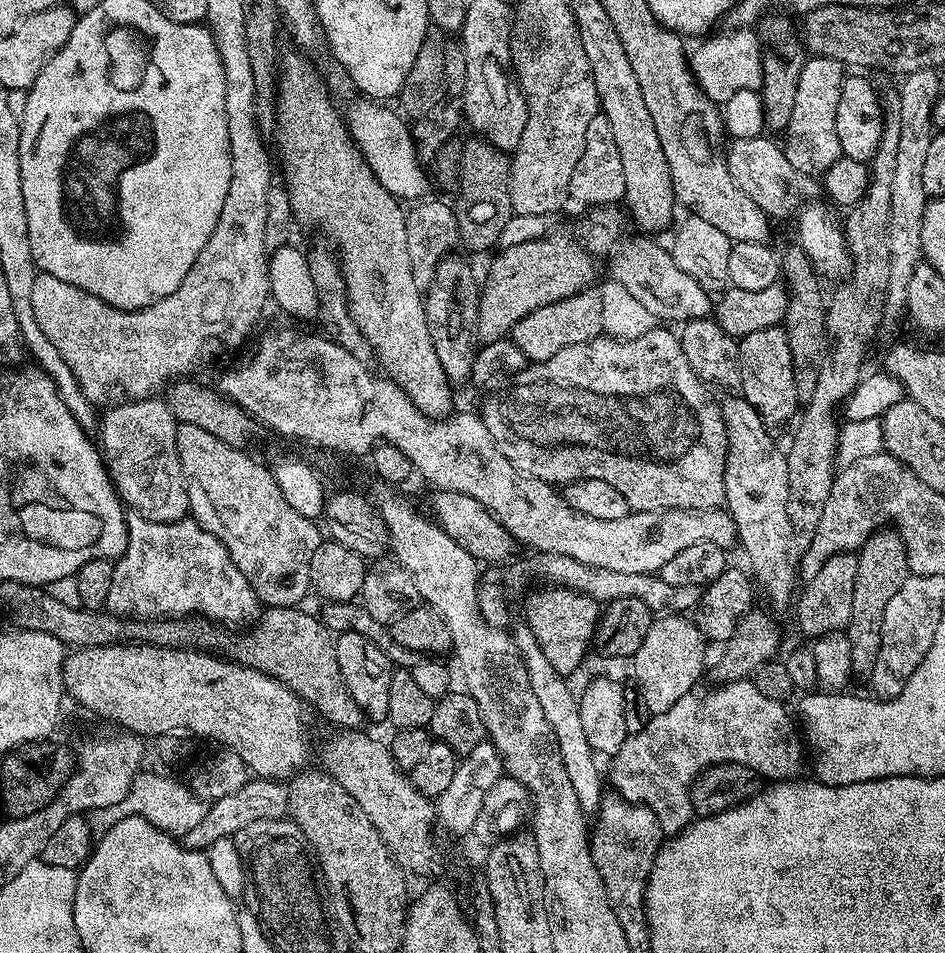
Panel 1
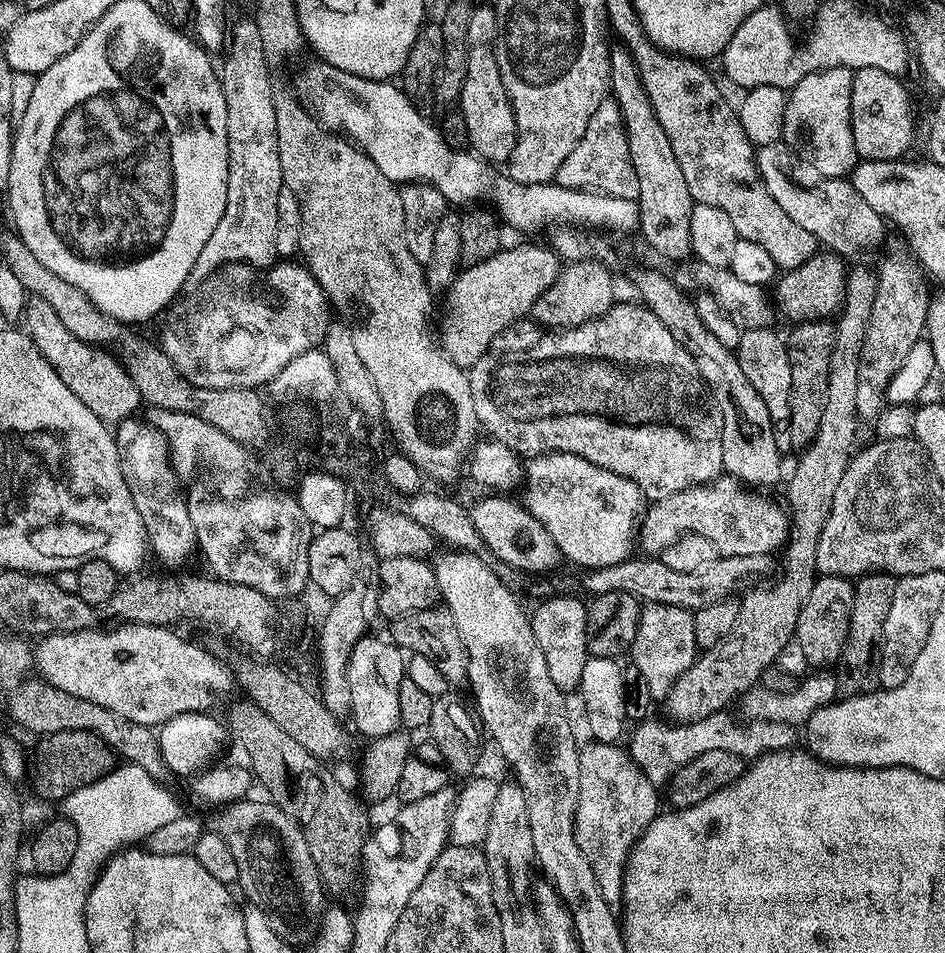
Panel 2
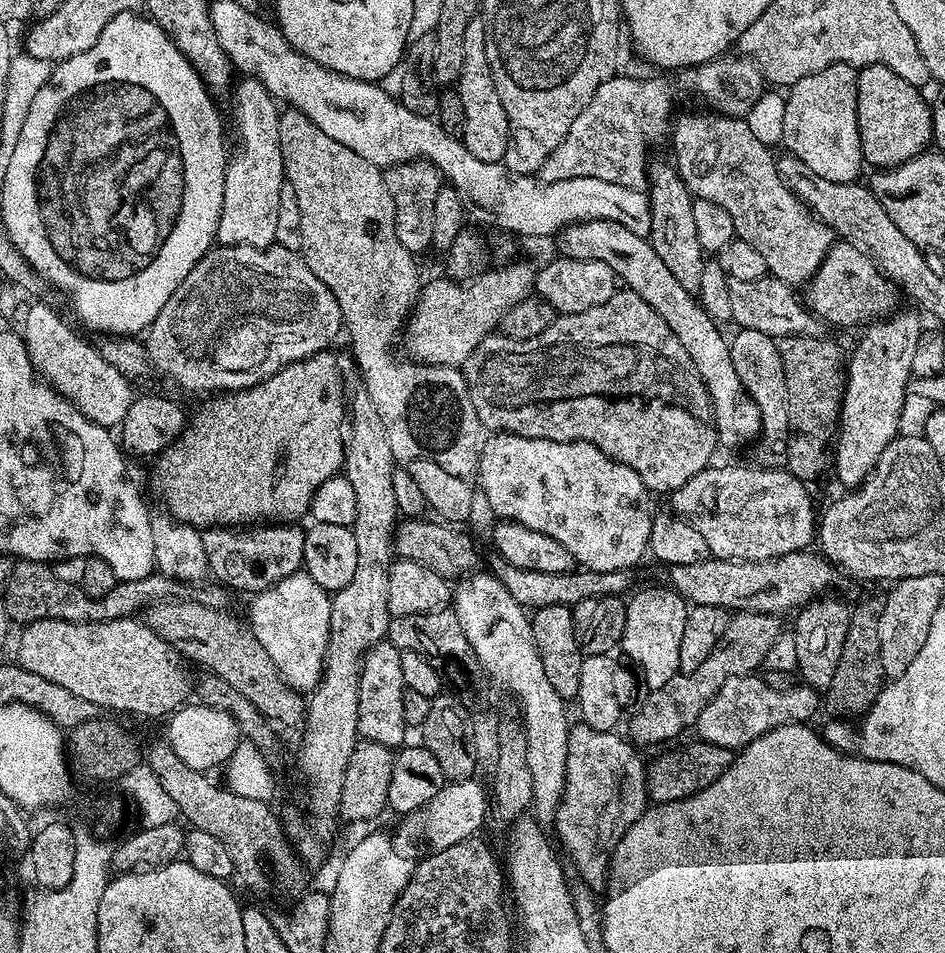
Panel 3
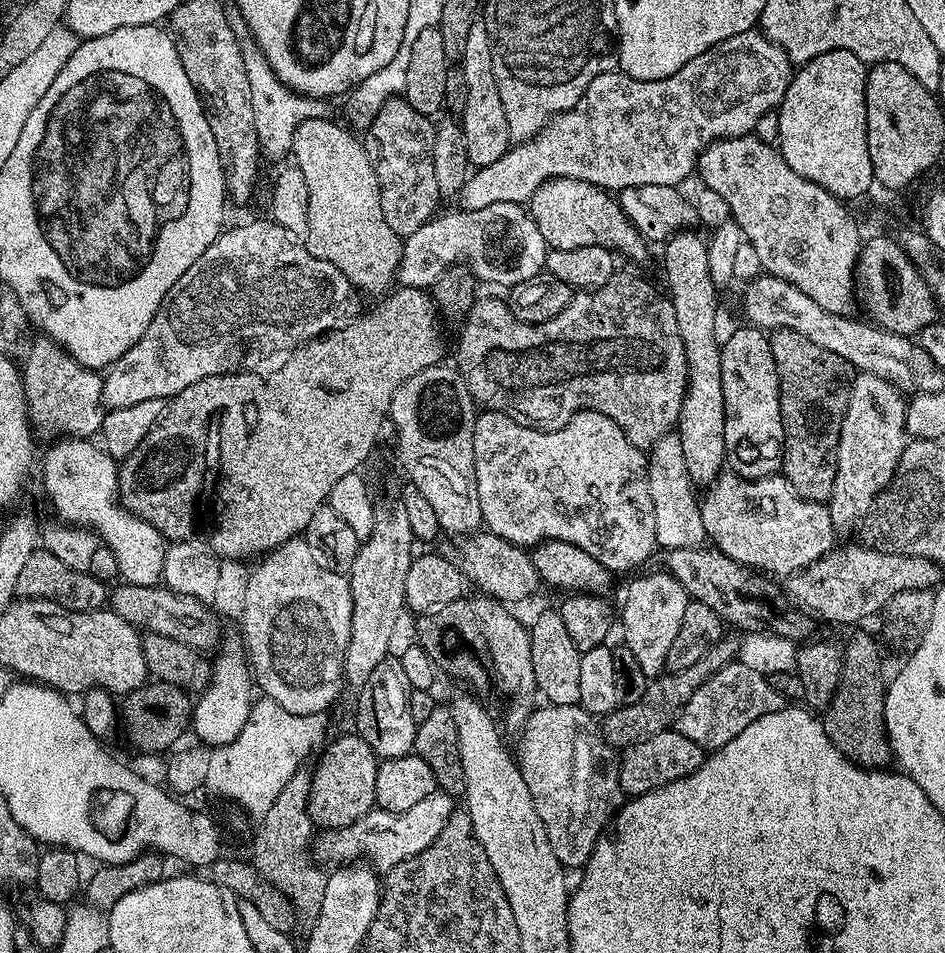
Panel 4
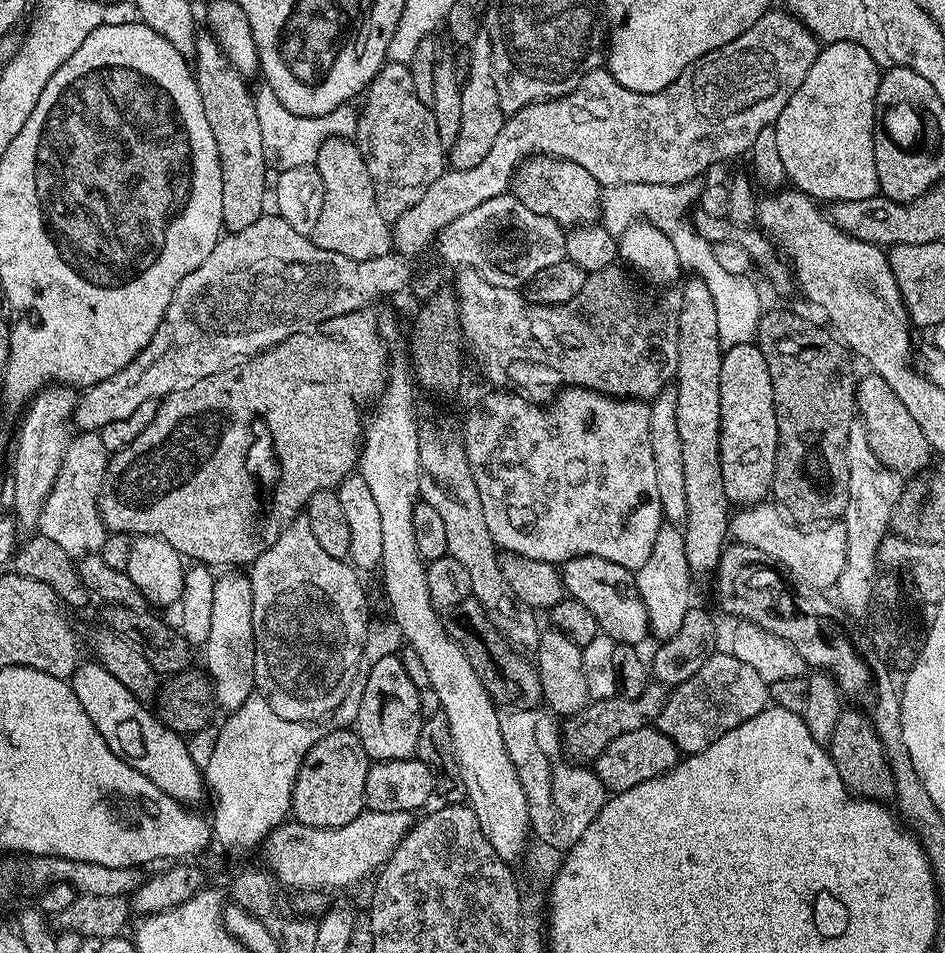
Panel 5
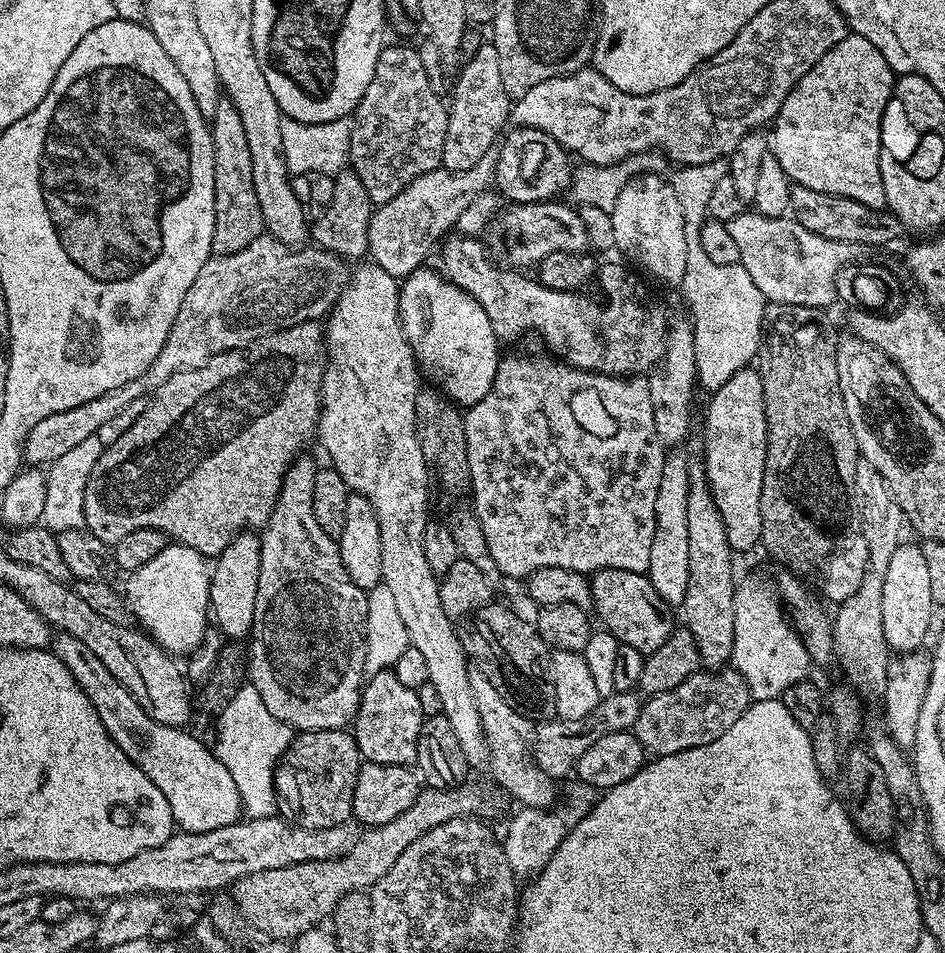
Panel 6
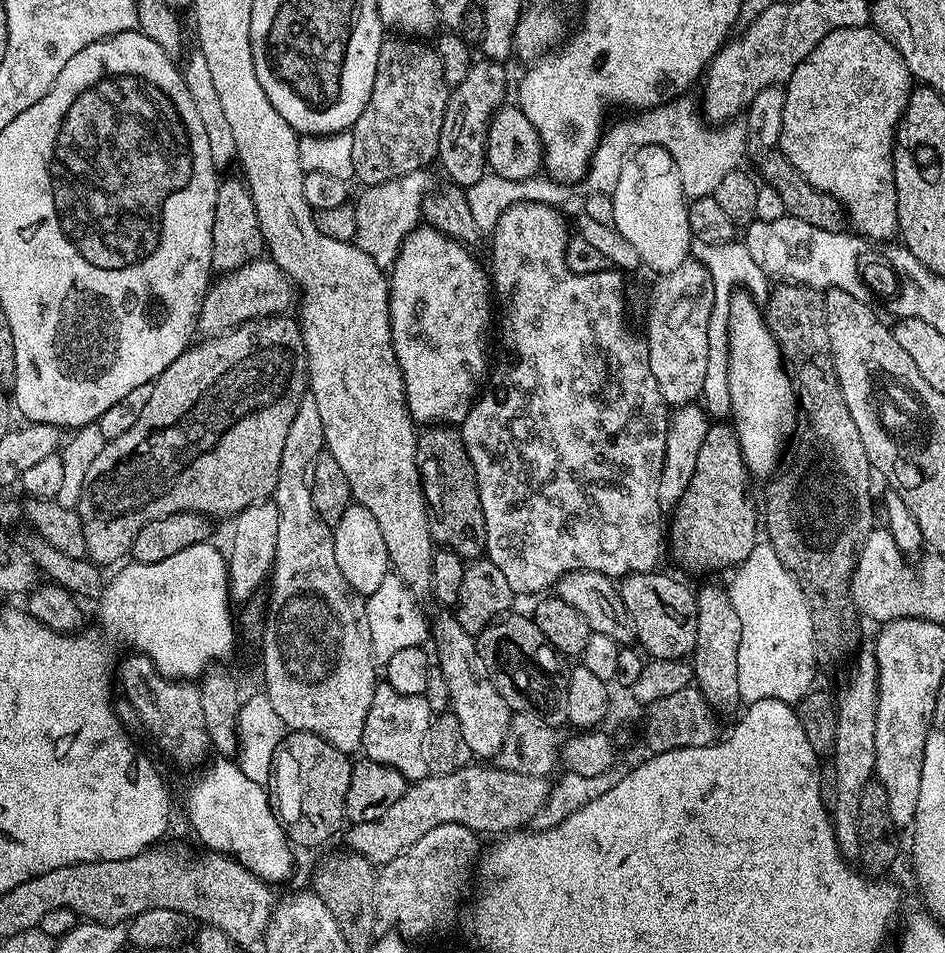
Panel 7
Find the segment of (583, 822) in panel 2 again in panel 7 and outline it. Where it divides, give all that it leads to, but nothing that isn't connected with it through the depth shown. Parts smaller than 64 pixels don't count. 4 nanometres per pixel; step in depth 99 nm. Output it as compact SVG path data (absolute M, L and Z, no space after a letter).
M451 611L440 612L433 620L431 618L430 636L434 644L436 640L434 660L446 678L446 686L450 686L450 711L458 718L458 726L462 726L466 746L470 746L473 757L495 757L508 737L514 713L488 677L476 649L476 636L458 626L458 618Z

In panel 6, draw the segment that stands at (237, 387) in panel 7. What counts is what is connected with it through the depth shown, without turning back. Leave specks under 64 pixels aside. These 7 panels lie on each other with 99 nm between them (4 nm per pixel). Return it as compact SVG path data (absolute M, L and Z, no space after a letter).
M307 320L289 328L283 328L254 341L246 348L235 348L220 352L197 368L187 368L162 382L156 391L151 393L148 405L143 414L118 438L118 442L107 445L104 453L98 458L97 465L90 473L85 488L85 522L84 527L93 532L103 544L115 546L126 534L139 528L157 528L173 541L198 550L206 558L215 558L230 546L233 539L245 530L260 530L267 525L274 506L278 502L280 487L293 460L305 451L304 443L315 437L320 423L320 387L324 381L326 367L326 349L324 346L325 325L320 320Z

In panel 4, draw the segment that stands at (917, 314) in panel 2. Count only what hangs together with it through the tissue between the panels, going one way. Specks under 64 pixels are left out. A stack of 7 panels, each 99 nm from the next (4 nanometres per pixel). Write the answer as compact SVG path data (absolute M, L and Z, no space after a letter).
M860 372L853 379L836 451L834 490L826 501L837 537L850 535L859 526L860 519L862 524L880 493L892 481L906 443L905 407L905 393L886 378L873 372Z

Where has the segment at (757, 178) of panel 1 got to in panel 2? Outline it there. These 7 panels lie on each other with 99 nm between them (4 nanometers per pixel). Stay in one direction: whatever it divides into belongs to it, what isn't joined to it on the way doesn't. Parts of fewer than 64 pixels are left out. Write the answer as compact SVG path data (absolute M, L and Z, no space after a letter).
M783 142L759 145L754 152L754 161L759 183L763 184L770 198L782 206L790 222L802 226L802 230L827 251L849 258L855 254L856 244L876 244L883 238L884 217L870 210L870 206L858 198L847 179L823 176L813 164L801 160Z

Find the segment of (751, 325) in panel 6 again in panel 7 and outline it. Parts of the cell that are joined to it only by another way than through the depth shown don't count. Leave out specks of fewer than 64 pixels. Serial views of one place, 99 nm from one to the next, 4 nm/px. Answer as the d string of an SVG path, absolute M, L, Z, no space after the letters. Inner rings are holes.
M680 103L661 104L647 109L634 120L614 125L609 132L607 129L599 137L596 149L600 151L600 156L612 156L612 164L620 164L620 156L624 156L624 152L628 152L632 144L639 144L640 147L646 147L648 144L664 147L679 165L685 197L711 196L715 193L718 182L726 178L726 174L737 171L743 165L740 163L748 152L747 130L740 122L709 126L697 109L696 113L690 105ZM735 241L734 246L734 261L722 258L718 264L709 266L708 274L712 277L713 292L715 294L715 302L712 304L712 312L710 316L710 324L707 327L707 338L709 339L709 357L707 358L706 377L703 383L701 392L702 400L705 400L705 411L711 417L718 420L727 419L731 415L732 403L730 402L729 392L729 364L728 364L728 324L730 302L736 290L733 282L740 284L738 286L746 287L747 289L762 290L767 289L767 279L764 271L754 262L753 255L750 254L749 248L743 244L743 241Z

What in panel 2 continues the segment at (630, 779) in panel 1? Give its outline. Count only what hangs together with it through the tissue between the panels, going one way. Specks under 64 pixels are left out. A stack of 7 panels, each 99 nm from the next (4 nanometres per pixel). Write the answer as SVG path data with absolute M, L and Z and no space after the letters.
M728 710L715 712L701 720L687 722L657 718L641 720L633 727L636 729L632 732L632 741L626 744L626 751L651 784L663 786L671 781L679 768L698 758L698 754L706 754L706 750L730 750L730 754L759 758L767 752L782 752L795 745L792 743L796 740L797 729L793 725L763 718L739 720L730 713Z

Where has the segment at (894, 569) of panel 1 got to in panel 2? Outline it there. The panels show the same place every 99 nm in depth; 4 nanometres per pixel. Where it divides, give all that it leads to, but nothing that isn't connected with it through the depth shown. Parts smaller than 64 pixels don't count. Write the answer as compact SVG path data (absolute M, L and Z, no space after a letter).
M869 572L855 581L853 605L850 606L848 639L838 659L840 672L835 673L839 691L845 697L865 696L868 692L880 688L878 674L880 643L896 584L897 577L889 576L887 572Z

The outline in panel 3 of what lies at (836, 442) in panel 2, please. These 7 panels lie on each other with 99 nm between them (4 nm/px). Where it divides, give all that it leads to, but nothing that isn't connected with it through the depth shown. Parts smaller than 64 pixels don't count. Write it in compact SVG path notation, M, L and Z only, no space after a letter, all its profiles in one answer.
M740 610L729 619L722 638L710 650L710 658L693 672L677 672L666 686L651 689L642 702L640 709L631 713L632 721L628 724L627 735L636 746L648 744L651 740L672 740L695 725L698 714L706 710L710 698L722 690L722 686L735 676L747 676L757 671L756 667L764 664L768 648L774 646L782 631L781 617L767 612L749 612Z

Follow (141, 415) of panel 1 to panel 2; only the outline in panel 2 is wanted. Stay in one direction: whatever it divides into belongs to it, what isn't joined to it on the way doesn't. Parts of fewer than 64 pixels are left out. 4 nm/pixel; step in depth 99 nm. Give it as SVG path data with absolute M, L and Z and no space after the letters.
M129 418L115 425L116 445L120 448L120 469L126 478L126 490L134 498L134 510L142 518L148 535L148 548L164 564L180 564L196 547L194 522L190 522L189 497L184 497L180 480L176 477L174 457L168 450L164 435L147 419Z

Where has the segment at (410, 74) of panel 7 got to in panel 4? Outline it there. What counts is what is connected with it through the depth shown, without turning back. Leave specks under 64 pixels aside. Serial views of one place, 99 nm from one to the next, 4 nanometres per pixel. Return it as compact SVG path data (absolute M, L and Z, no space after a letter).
M393 98L380 109L366 129L368 156L378 178L382 215L394 234L401 238L414 234L418 226L437 215L436 203L442 200L434 179L434 138L436 124L403 98Z

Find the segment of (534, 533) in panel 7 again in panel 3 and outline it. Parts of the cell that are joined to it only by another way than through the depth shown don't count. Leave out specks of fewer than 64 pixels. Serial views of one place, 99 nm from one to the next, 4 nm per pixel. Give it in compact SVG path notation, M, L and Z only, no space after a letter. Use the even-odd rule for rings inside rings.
M497 432L489 435L481 443L480 446L480 467L478 469L478 484L482 489L482 500L492 507L492 512L496 518L500 520L511 520L514 524L522 526L530 526L530 530L538 530L542 534L550 534L550 538L554 538L558 542L562 542L562 546L566 546L566 550L570 550L570 554L576 560L577 565L583 566L589 572L598 572L609 568L631 568L637 567L643 556L648 552L648 539L652 533L652 518L654 509L648 499L650 493L647 486L642 482L642 478L634 470L630 470L628 464L623 464L611 458L592 443L591 440L571 440L570 442L560 442L558 440L543 440L542 438L530 438L529 436L519 436L513 432ZM670 586L664 588L644 588L633 591L627 597L626 630L620 639L619 647L629 661L637 664L646 674L649 689L666 686L670 678L680 671L680 647L682 630L686 630L689 603Z

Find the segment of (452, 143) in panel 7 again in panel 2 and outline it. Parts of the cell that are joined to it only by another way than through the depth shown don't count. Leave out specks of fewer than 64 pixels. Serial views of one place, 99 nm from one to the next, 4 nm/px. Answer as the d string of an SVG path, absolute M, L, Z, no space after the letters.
M491 3L473 7L470 14L466 82L458 101L458 110L466 118L466 130L471 151L493 166L503 165L516 145L516 115L510 98L502 86L496 61L496 10Z

